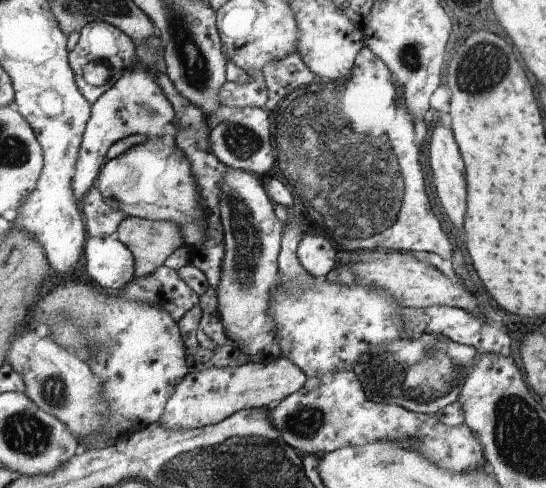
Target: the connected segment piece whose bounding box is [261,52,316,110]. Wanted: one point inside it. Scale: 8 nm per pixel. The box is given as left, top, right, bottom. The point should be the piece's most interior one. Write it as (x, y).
(282, 76)

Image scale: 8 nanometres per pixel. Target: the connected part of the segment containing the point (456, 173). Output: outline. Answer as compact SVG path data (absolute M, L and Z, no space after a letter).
M442 121L435 124L430 138L430 144L426 148L427 168L430 168L430 176L434 178L436 194L440 200L440 212L446 214L456 228L462 228L464 212L466 212L466 178L464 178L464 162L458 152L458 142L451 128L445 126Z

